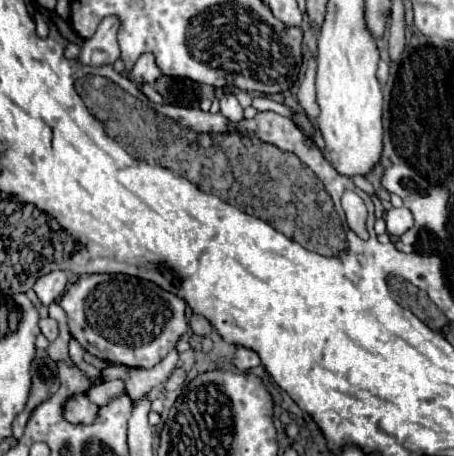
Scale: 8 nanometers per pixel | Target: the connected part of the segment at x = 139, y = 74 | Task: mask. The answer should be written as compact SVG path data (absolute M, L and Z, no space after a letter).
M142 54L132 70L132 78L138 82L138 84L154 84L158 78L160 78L160 70L152 58L152 54Z

